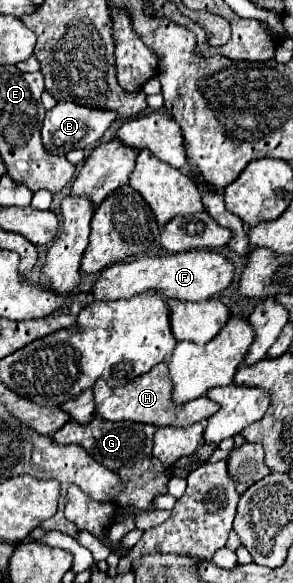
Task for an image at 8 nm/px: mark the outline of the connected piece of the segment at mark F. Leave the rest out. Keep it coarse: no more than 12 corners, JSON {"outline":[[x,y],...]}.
{"outline":[[210,249],[106,267],[96,301],[156,289],[204,301],[226,289],[234,265]]}

